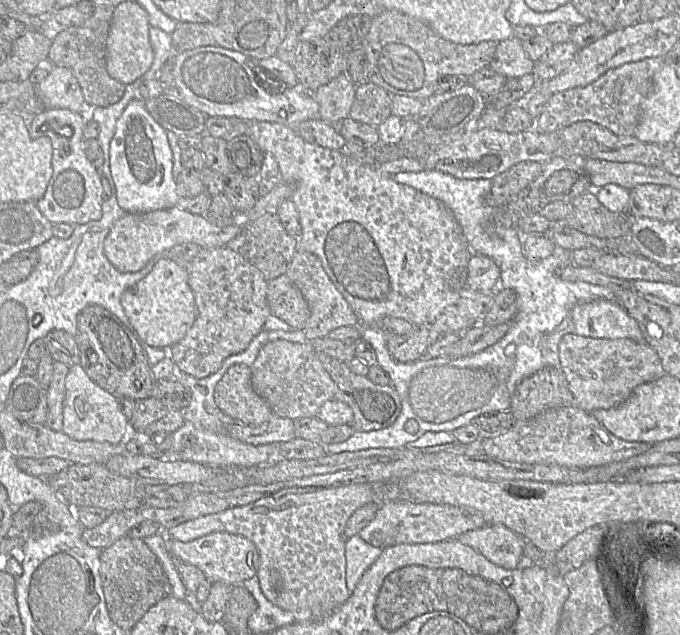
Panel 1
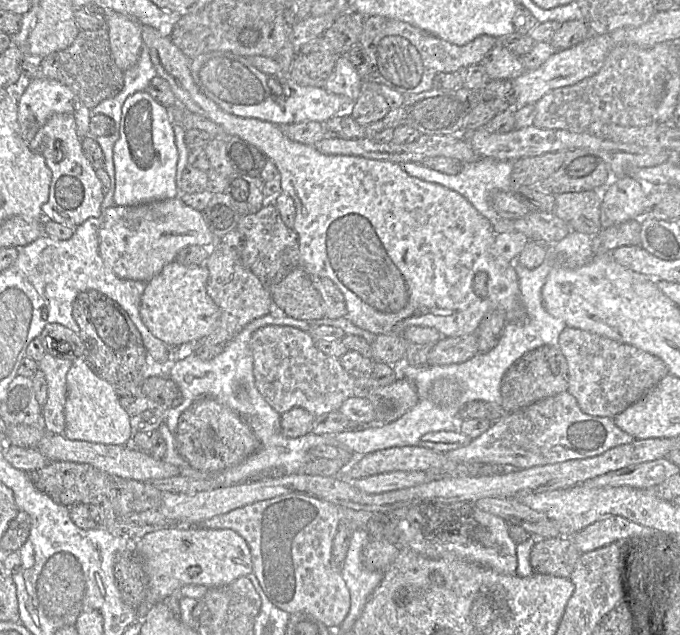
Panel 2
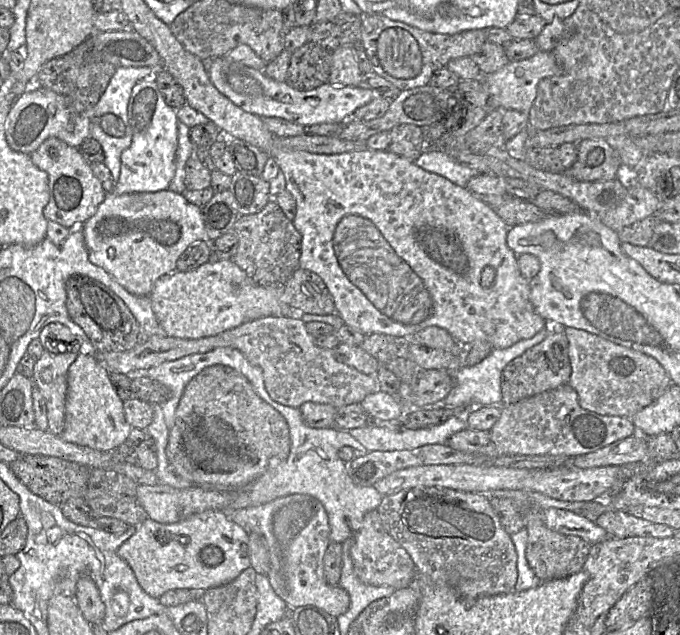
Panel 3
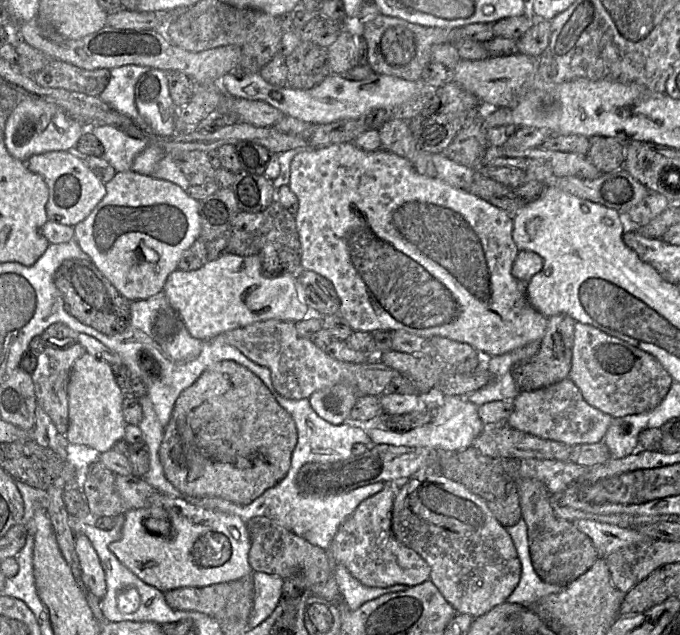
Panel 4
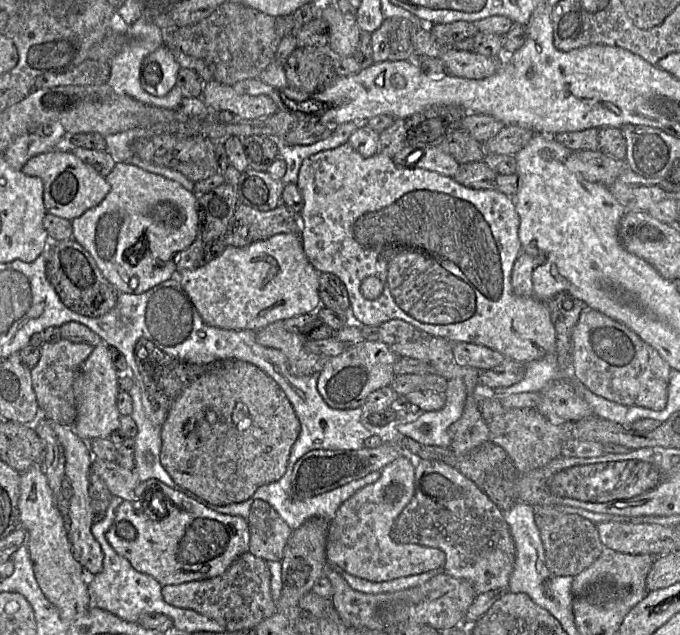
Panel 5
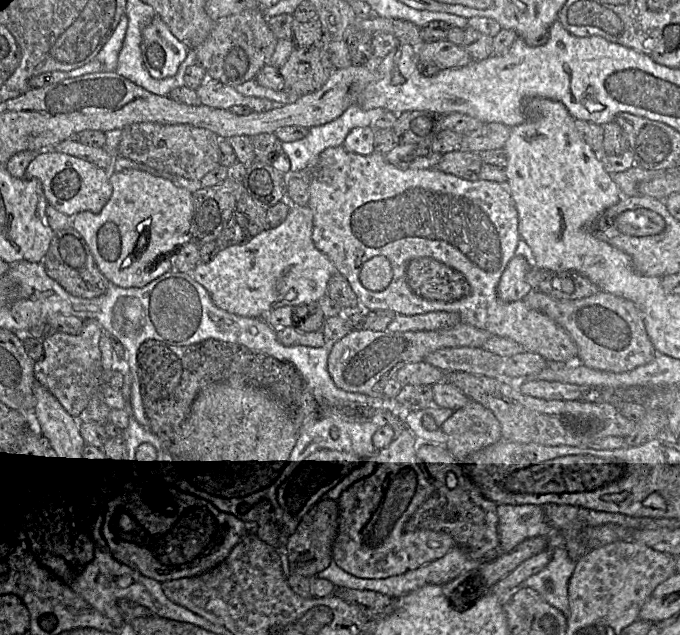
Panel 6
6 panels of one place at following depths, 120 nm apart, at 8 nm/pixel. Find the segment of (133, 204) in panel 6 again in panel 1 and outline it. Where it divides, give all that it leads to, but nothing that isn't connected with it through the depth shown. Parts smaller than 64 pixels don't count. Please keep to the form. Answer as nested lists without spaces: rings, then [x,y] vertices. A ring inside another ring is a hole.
[[[172,207],[147,213],[126,213],[112,226],[104,241],[104,253],[120,272],[137,272],[150,260],[157,259],[173,246],[194,243],[202,248],[223,247],[232,240],[242,226],[217,227],[203,215]]]

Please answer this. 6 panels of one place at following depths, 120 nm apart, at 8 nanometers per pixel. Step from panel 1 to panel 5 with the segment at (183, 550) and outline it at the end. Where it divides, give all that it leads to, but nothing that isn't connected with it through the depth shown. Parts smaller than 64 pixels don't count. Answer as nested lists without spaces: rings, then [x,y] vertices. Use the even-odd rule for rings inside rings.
[[[155,479],[141,481],[134,497],[134,503],[123,500],[117,508],[106,539],[135,570],[153,577],[162,587],[217,577],[249,550],[248,523],[240,516],[215,512]],[[147,485],[157,485],[154,500],[158,500],[158,506],[161,503],[162,517],[151,514],[143,501],[137,500]]]

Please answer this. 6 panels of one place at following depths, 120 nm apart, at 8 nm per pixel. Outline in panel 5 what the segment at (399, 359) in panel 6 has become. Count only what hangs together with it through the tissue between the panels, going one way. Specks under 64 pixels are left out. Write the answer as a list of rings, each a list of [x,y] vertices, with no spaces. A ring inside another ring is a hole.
[[[364,339],[357,344],[348,345],[341,354],[327,358],[318,378],[317,390],[331,408],[359,408],[371,393],[391,384],[395,378],[393,367],[399,358],[383,341]]]

